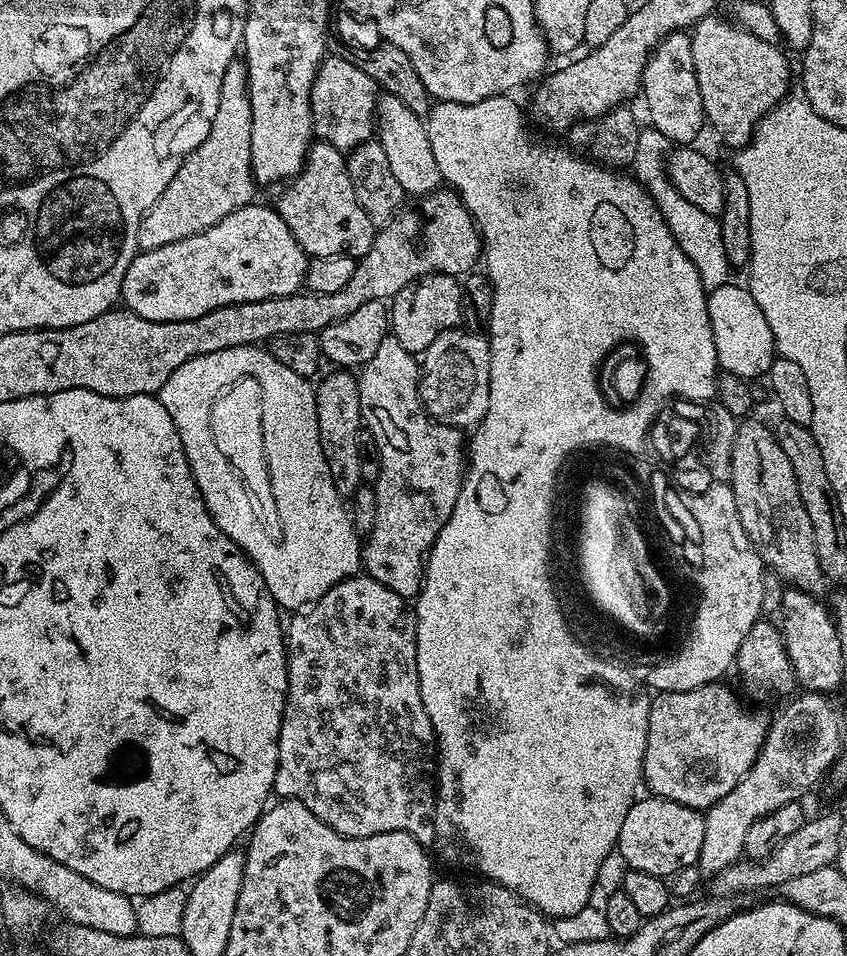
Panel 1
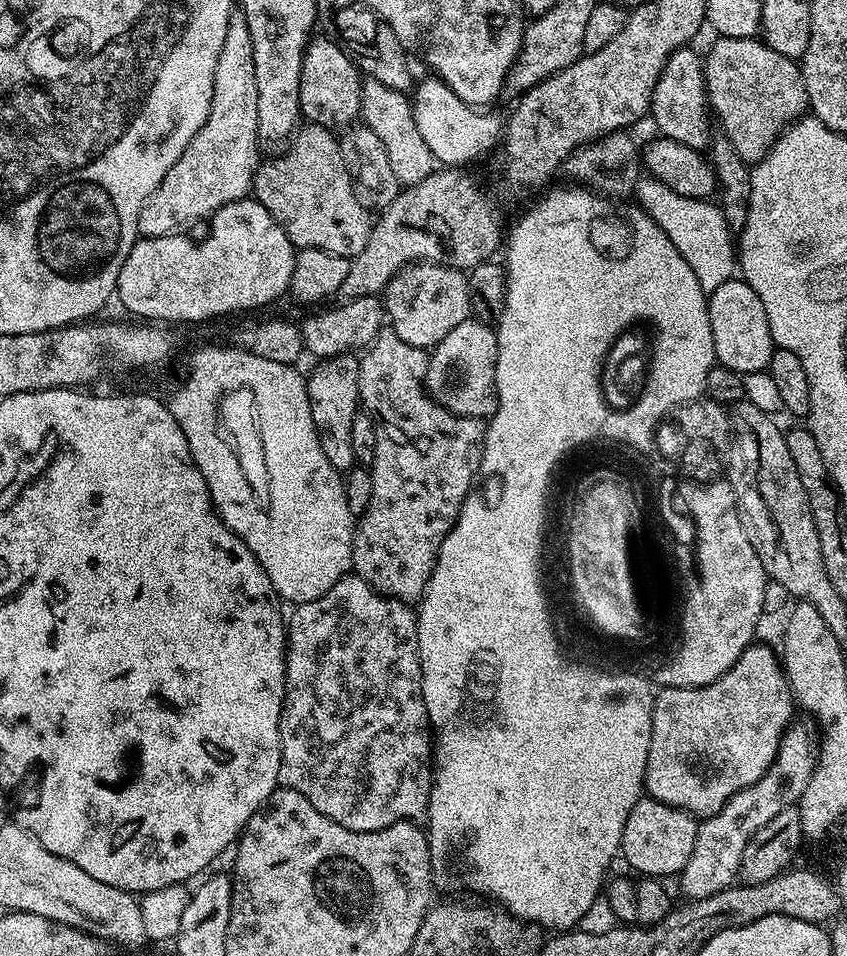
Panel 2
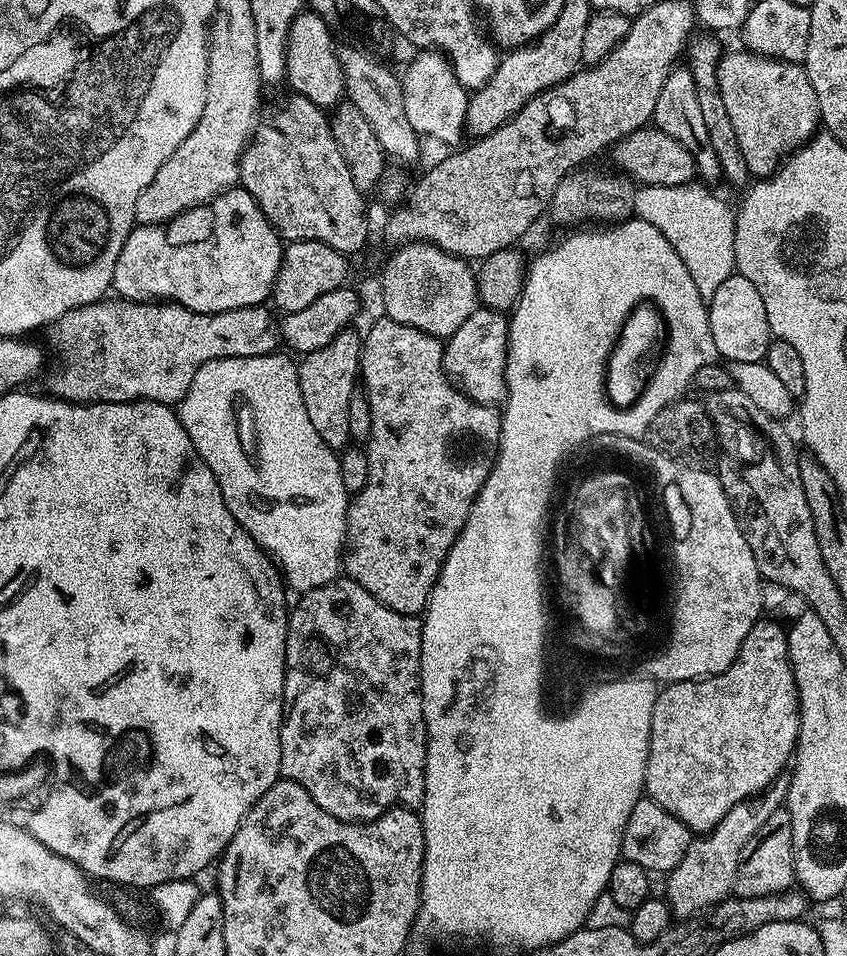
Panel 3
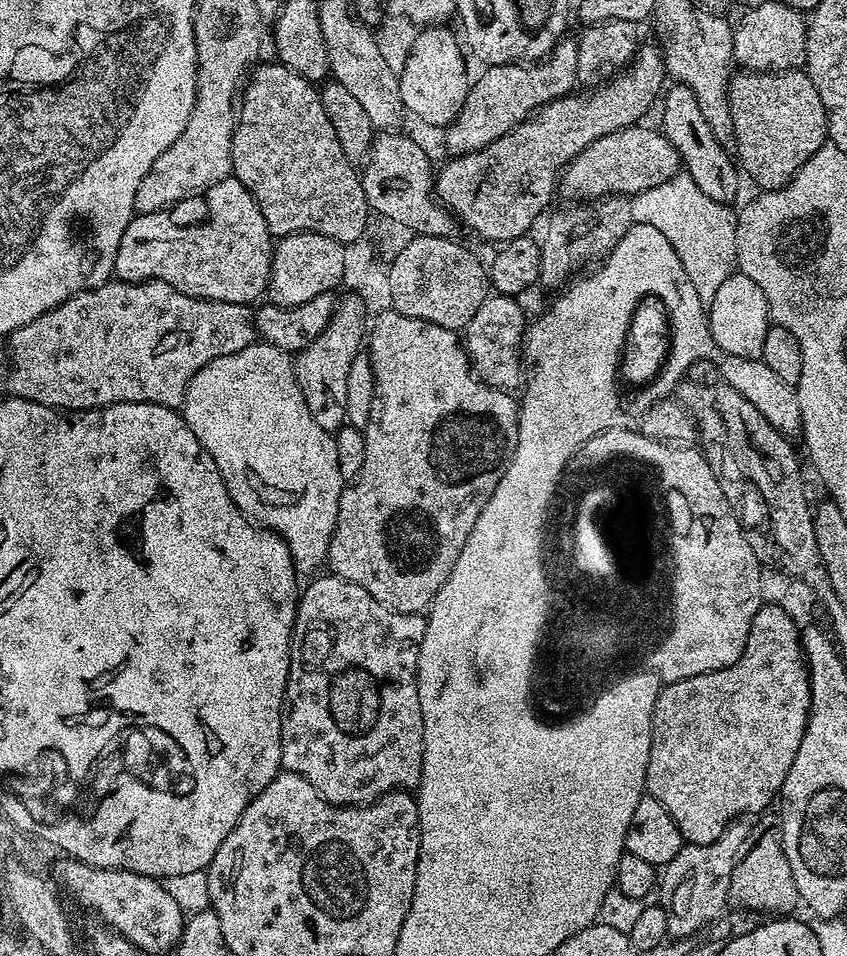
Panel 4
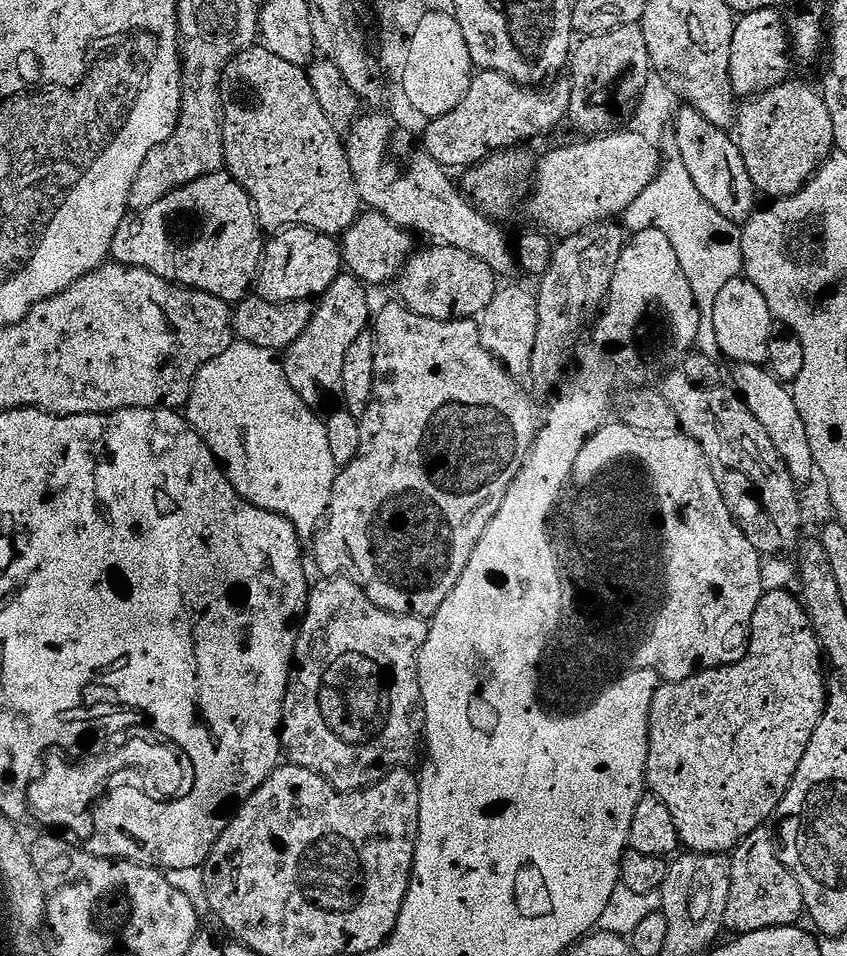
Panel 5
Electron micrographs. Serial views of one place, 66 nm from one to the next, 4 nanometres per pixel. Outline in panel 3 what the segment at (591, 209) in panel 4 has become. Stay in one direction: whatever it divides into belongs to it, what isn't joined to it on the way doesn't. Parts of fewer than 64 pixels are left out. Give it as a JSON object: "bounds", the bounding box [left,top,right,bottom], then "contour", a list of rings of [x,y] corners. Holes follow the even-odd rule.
{"bounds":[550,166,637,226],"contour":[[[581,166],[558,182],[558,190],[554,190],[550,205],[550,217],[554,223],[584,226],[587,220],[619,222],[633,215],[637,185],[619,171],[603,172],[600,168],[592,167],[596,166]]]}

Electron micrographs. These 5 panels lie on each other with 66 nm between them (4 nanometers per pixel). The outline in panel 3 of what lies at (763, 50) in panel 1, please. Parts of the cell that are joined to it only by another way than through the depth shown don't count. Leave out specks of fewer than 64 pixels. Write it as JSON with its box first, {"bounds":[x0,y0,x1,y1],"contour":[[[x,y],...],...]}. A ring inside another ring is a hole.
{"bounds":[716,50,822,178],"contour":[[[747,50],[739,51],[725,51],[721,55],[716,71],[716,88],[722,94],[722,106],[726,106],[734,134],[738,134],[738,146],[742,150],[742,158],[746,158],[749,177],[767,178],[774,175],[793,152],[798,152],[802,145],[817,135],[822,124],[818,94],[814,94],[814,86],[810,86],[810,78],[800,64],[771,60]]]}

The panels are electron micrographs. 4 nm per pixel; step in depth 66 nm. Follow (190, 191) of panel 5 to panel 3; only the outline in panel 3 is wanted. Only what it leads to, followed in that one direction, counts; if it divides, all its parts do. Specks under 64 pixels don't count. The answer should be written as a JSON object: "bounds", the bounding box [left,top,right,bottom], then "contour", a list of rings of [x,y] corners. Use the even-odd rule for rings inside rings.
{"bounds":[111,186,285,316],"contour":[[[243,186],[226,189],[211,201],[211,208],[212,233],[197,244],[172,244],[171,238],[164,233],[165,229],[158,224],[133,227],[126,238],[126,246],[122,246],[122,254],[118,254],[111,291],[122,300],[171,302],[207,316],[215,312],[263,305],[272,295],[272,287],[276,285],[278,270],[282,266],[285,245],[280,233],[264,217],[258,202],[254,202]]]}

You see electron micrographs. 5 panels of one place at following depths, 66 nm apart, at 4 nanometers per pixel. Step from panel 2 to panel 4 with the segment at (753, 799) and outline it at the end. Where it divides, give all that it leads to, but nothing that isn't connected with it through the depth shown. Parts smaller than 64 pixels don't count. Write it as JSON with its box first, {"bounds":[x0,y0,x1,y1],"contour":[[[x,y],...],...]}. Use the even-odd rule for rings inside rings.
{"bounds":[658,822,750,938],"contour":[[[733,822],[714,842],[709,844],[685,843],[684,847],[678,850],[678,854],[674,854],[674,858],[670,858],[670,862],[663,865],[658,876],[658,903],[661,908],[666,910],[666,926],[669,937],[683,938],[697,935],[702,929],[713,924],[719,916],[724,915],[729,907],[730,878],[734,874],[736,861],[745,851],[744,843],[749,831],[750,828],[747,823],[744,825],[744,822]]]}

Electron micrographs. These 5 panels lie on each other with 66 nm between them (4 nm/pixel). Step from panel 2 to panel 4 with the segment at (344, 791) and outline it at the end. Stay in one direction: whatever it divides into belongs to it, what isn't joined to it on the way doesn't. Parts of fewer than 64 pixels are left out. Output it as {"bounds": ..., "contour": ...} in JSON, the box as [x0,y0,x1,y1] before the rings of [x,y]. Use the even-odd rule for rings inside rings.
{"bounds":[280,574,425,806],"contour":[[[325,574],[317,575],[308,585],[303,585],[296,605],[296,621],[292,627],[292,649],[290,650],[290,666],[288,667],[288,681],[284,691],[284,711],[280,721],[280,763],[283,771],[297,772],[304,776],[314,790],[326,802],[341,806],[363,806],[372,804],[387,792],[397,790],[412,790],[419,785],[420,775],[424,769],[424,719],[418,702],[418,686],[416,685],[416,667],[418,654],[424,637],[425,617],[420,614],[395,612],[382,602],[378,602],[362,586],[340,576]]]}

